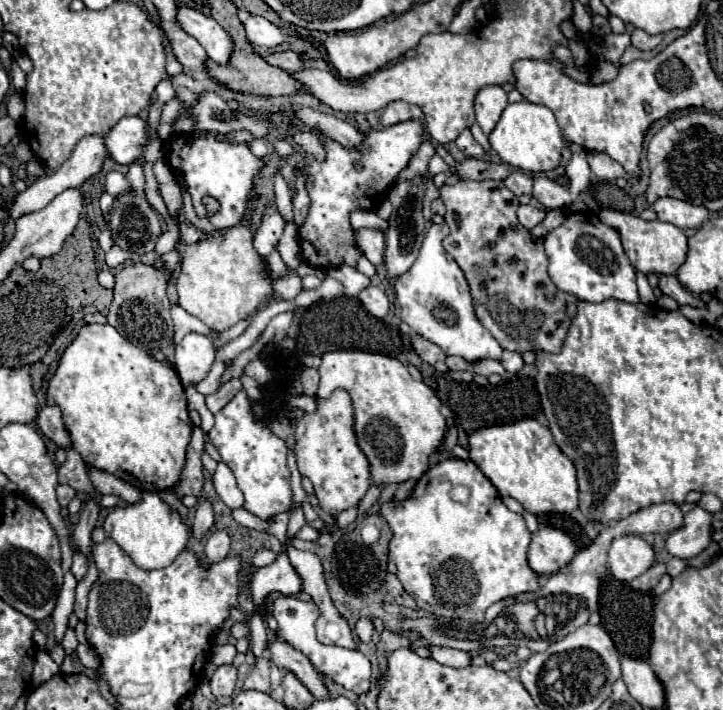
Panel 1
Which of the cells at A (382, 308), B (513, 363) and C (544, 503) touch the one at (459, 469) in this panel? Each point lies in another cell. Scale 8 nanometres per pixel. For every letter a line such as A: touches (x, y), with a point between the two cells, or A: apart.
A: apart
B: apart
C: touches (486, 476)

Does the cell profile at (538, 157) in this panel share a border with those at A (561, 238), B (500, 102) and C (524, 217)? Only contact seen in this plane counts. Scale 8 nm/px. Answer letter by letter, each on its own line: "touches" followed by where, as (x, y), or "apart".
A: apart
B: touches (498, 120)
C: apart

